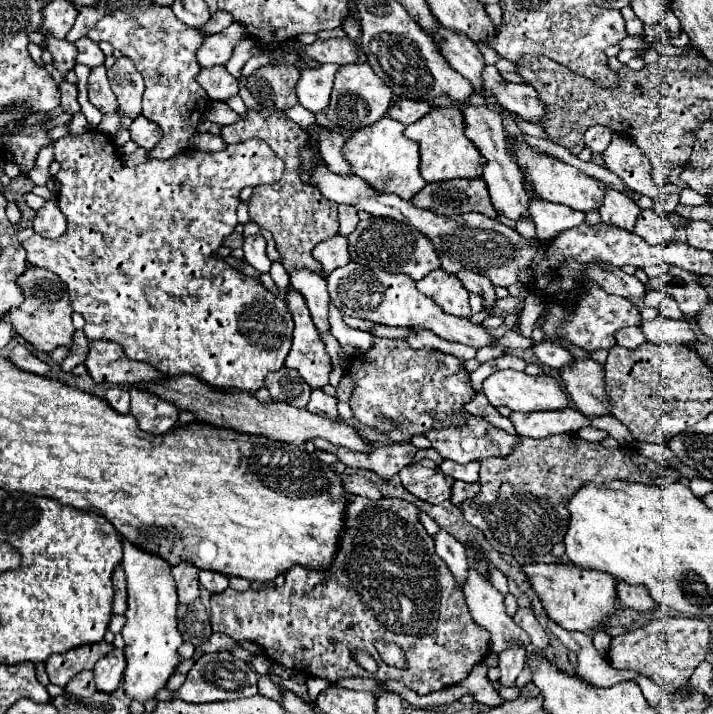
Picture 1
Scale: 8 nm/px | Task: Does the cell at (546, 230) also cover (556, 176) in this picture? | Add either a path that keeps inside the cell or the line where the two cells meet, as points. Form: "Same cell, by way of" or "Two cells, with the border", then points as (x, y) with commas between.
Two cells, with the border (534, 197), (539, 197), (549, 202), (556, 202), (557, 204), (564, 204), (569, 208), (573, 208), (573, 210), (585, 213)

